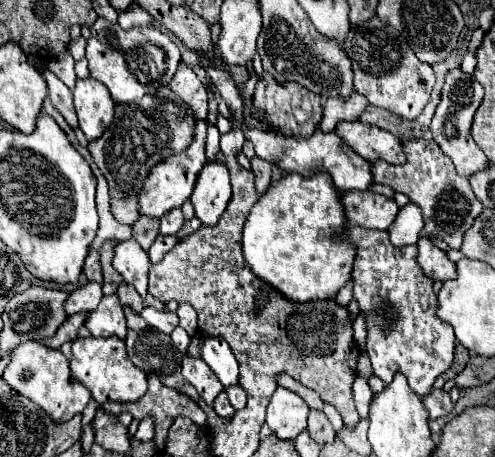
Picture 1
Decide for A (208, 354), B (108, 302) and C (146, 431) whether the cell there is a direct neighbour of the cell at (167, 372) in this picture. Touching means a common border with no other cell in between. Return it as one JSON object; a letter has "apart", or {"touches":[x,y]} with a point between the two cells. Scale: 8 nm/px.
{"A":"apart","B":{"touches":[125,321]},"C":"apart"}

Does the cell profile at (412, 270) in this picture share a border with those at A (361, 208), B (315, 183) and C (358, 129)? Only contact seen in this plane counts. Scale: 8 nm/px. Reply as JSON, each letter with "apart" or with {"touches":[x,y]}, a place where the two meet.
{"A":{"touches":[366,227]},"B":{"touches":[354,244]},"C":"apart"}

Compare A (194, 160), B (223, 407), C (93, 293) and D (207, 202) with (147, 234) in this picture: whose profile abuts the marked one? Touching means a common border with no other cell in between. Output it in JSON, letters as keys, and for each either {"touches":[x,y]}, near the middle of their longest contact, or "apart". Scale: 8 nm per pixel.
{"A":{"touches":[149,217]},"B":"apart","C":"apart","D":"apart"}

